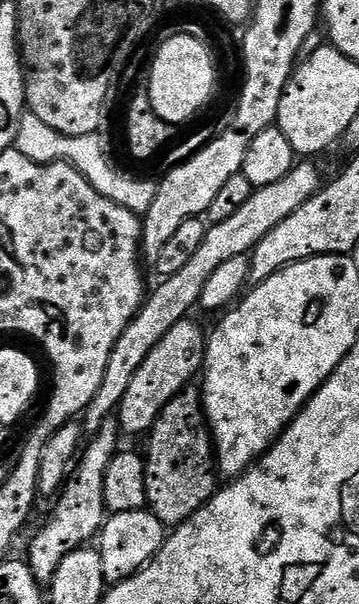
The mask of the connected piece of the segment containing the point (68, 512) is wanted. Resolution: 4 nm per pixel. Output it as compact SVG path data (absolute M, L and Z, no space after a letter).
M109 419L101 425L99 433L91 438L92 442L87 442L74 472L67 478L66 484L55 498L56 506L53 507L48 522L37 531L36 538L29 543L26 563L36 581L51 582L54 571L58 571L58 563L62 563L62 559L66 559L66 555L70 555L76 549L85 548L91 542L88 540L91 537L93 540L103 529L109 516L104 502L104 480L110 463L116 458L119 436L121 437L121 434L115 420Z

